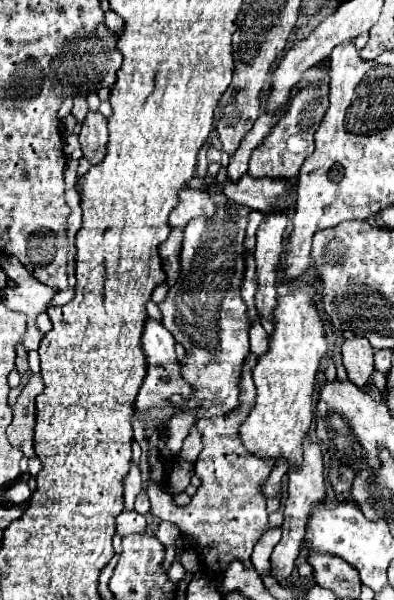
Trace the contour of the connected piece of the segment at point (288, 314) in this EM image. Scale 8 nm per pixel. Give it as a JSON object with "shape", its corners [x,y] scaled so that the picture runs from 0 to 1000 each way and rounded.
{"shape":[[[751,475],[731,478],[726,495],[706,495],[695,515],[695,555],[685,562],[685,582],[665,592],[640,618],[650,638],[650,678],[609,712],[619,745],[665,765],[721,765],[731,778],[761,782],[766,775],[766,732],[792,712],[797,698],[797,648],[807,605],[832,585],[822,562],[822,538],[802,512],[792,508],[797,478]]]}

